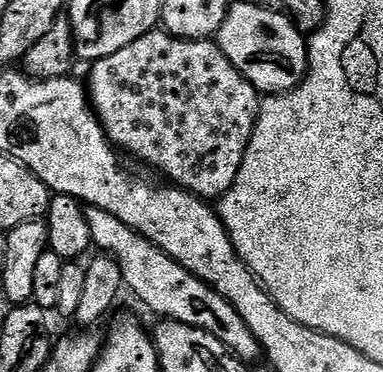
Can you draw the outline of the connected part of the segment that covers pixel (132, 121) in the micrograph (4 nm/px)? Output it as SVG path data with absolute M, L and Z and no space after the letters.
M165 31L146 33L128 47L120 47L116 55L93 62L89 69L90 104L115 149L131 153L136 160L159 169L169 184L203 199L220 199L236 183L236 171L244 163L262 97L257 87L236 71L217 40L189 41Z

